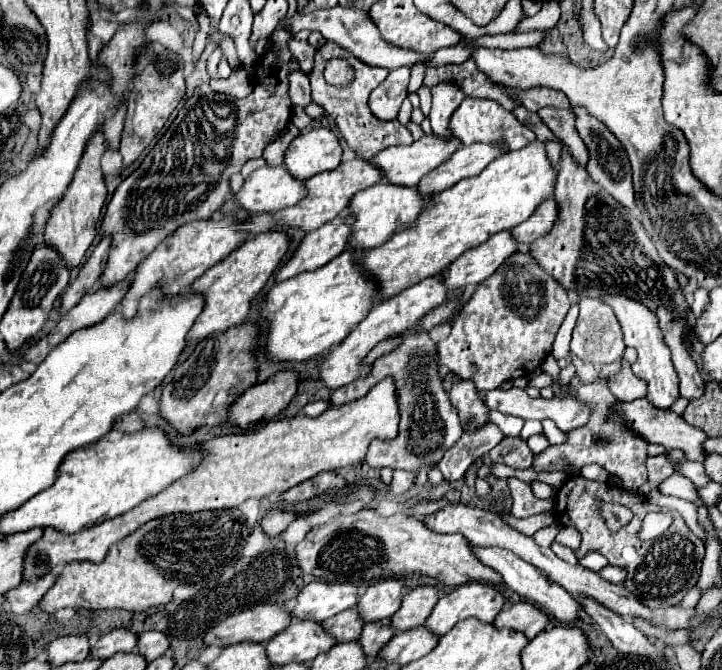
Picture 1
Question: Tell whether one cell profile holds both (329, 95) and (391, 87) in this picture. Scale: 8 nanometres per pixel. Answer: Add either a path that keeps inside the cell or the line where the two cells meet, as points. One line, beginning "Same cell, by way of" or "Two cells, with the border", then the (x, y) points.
Two cells, with the border (389, 71), (386, 80), (370, 94), (369, 107), (372, 114), (380, 120), (390, 121), (397, 119)

